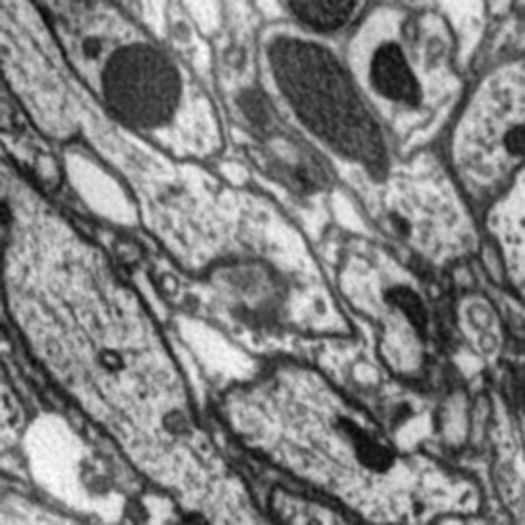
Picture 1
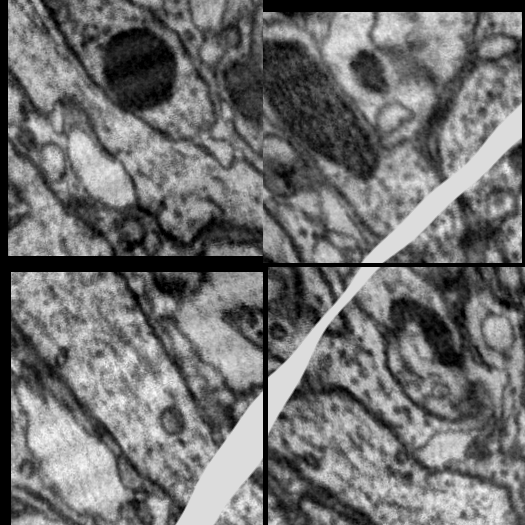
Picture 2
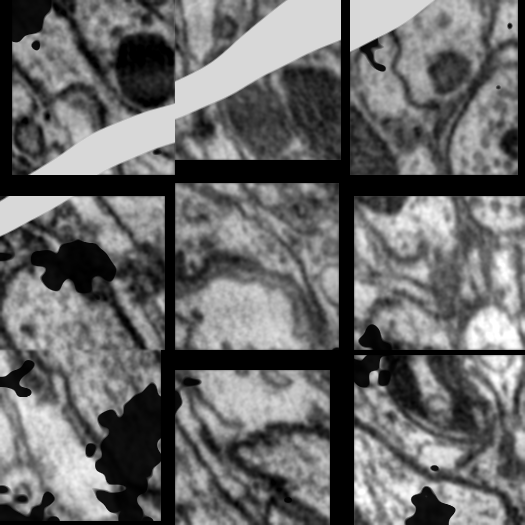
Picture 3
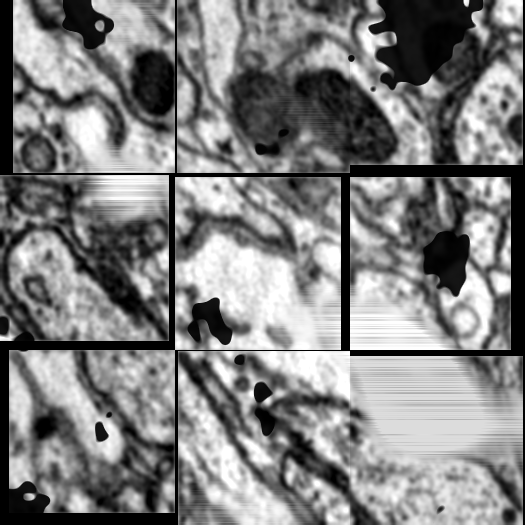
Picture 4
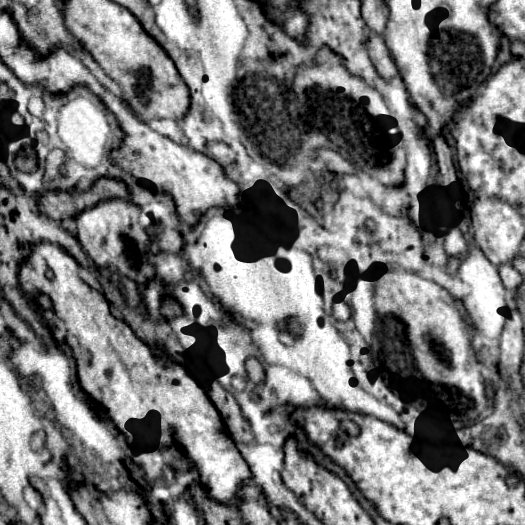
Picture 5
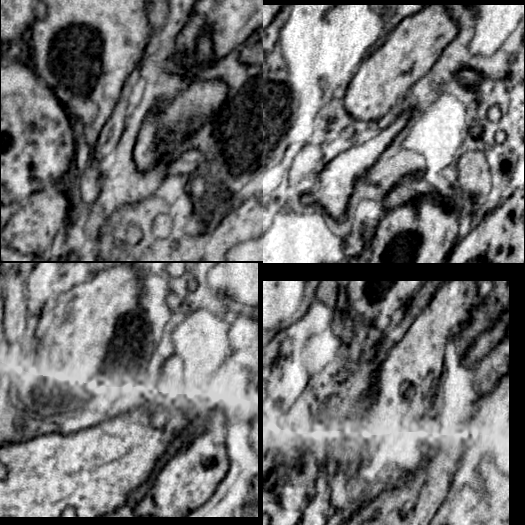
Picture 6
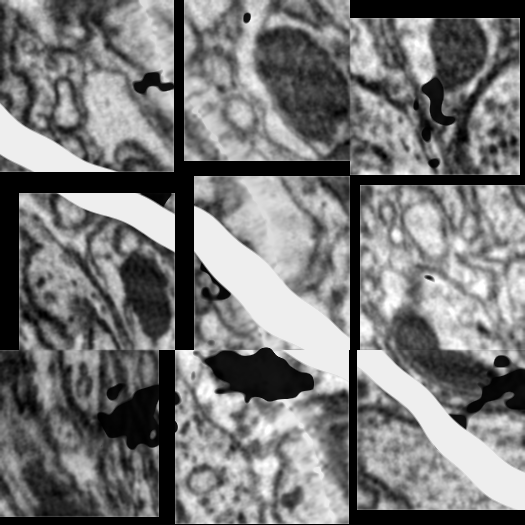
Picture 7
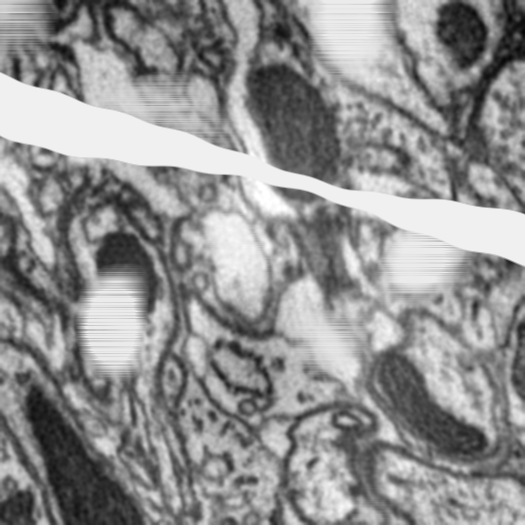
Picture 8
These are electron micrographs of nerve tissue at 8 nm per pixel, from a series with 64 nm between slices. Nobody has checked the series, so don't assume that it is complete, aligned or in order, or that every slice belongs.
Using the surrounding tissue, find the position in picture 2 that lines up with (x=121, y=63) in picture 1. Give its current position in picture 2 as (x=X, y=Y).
(x=119, y=47)

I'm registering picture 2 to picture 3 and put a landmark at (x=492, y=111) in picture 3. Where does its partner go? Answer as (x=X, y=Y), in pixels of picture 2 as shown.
(x=483, y=108)

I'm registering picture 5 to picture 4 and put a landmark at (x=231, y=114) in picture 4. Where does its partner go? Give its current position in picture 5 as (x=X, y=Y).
(x=229, y=117)

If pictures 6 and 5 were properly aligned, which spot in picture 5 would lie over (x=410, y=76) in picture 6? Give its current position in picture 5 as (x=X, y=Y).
(x=119, y=70)

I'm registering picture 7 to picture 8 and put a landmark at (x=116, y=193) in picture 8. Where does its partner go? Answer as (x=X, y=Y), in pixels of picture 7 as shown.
(x=136, y=162)

